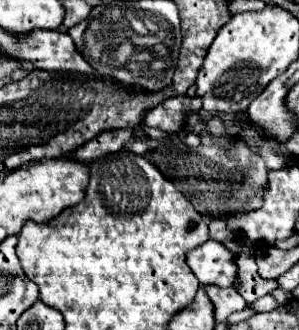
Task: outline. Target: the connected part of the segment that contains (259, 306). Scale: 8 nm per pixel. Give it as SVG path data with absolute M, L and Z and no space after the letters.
M267 294L254 303L248 304L247 307L253 307L258 313L270 312L278 307L278 302L270 294Z

